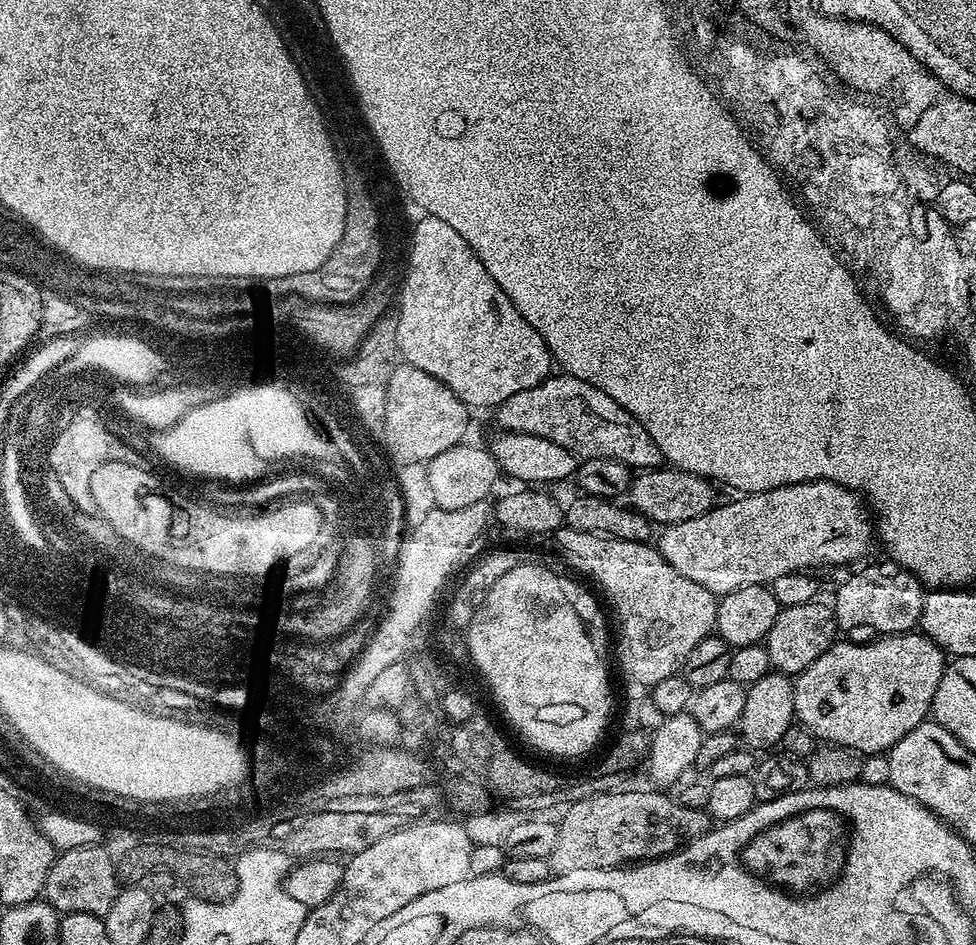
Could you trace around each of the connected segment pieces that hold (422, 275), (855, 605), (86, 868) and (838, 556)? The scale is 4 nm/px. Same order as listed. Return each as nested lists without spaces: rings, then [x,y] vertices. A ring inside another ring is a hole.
[[[424,218],[412,228],[400,294],[403,303],[398,314],[396,346],[403,363],[418,366],[418,370],[438,378],[469,409],[495,410],[513,394],[541,384],[553,371],[554,361],[546,342],[542,342],[542,334],[518,314],[514,302],[490,278],[490,270],[482,266],[466,238],[454,226],[442,222],[442,218]]]
[[[895,562],[868,564],[860,568],[836,592],[836,627],[849,641],[863,642],[882,636],[911,632],[919,625],[925,585],[912,572]]]
[[[99,843],[82,845],[57,855],[50,866],[50,874],[46,878],[42,893],[43,899],[57,913],[81,912],[102,918],[110,910],[110,906],[114,906],[118,891],[117,865],[114,863],[114,856],[112,858],[102,847]]]
[[[829,480],[787,484],[736,499],[740,500],[713,506],[706,514],[698,514],[698,518],[686,518],[686,522],[667,525],[658,541],[662,558],[670,562],[678,574],[717,594],[733,592],[742,586],[768,586],[791,572],[816,570],[819,564],[848,564],[866,555],[872,540],[874,544],[874,520],[866,511],[865,501],[851,488]]]

